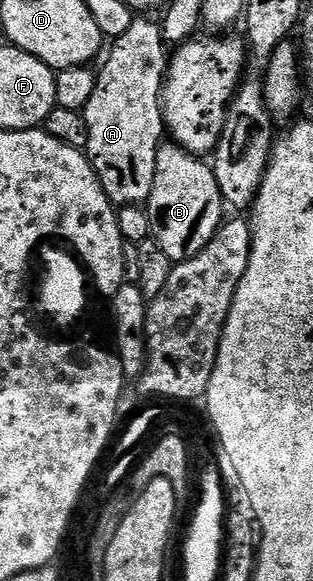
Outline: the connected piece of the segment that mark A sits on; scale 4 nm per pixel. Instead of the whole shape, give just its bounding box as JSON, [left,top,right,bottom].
[82,20,170,207]

